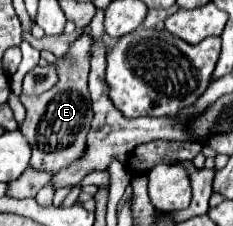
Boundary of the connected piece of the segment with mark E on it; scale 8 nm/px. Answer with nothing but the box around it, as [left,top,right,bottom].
[20,27,94,175]

